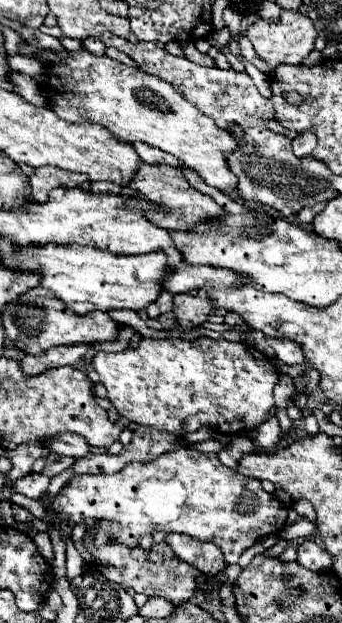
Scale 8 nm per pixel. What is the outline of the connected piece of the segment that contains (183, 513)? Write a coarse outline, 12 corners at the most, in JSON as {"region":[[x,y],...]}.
{"region":[[190,447],[78,475],[50,511],[132,547],[154,531],[226,563],[286,526],[260,481]]}

